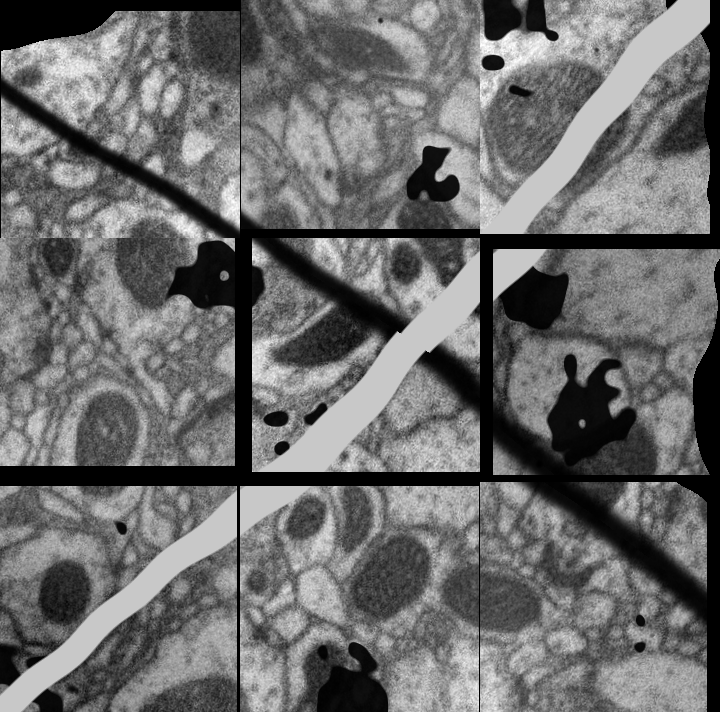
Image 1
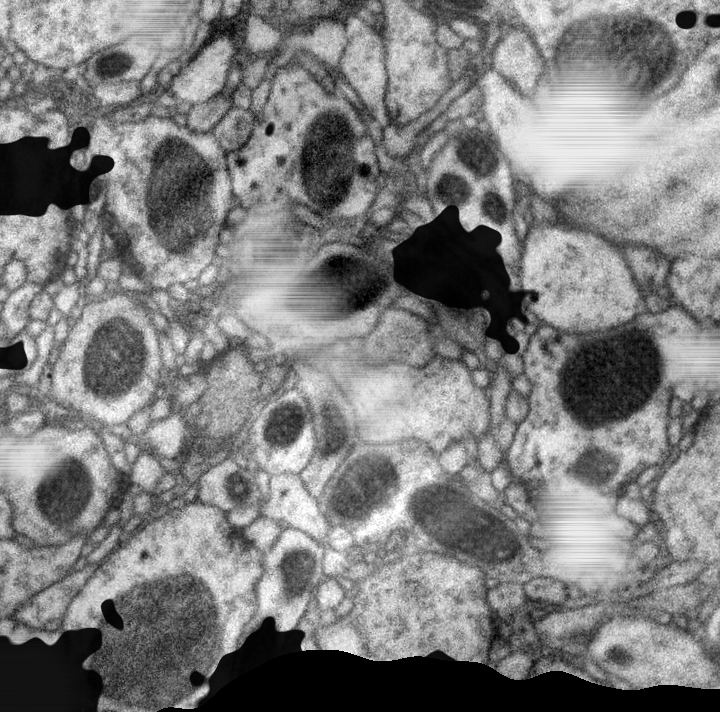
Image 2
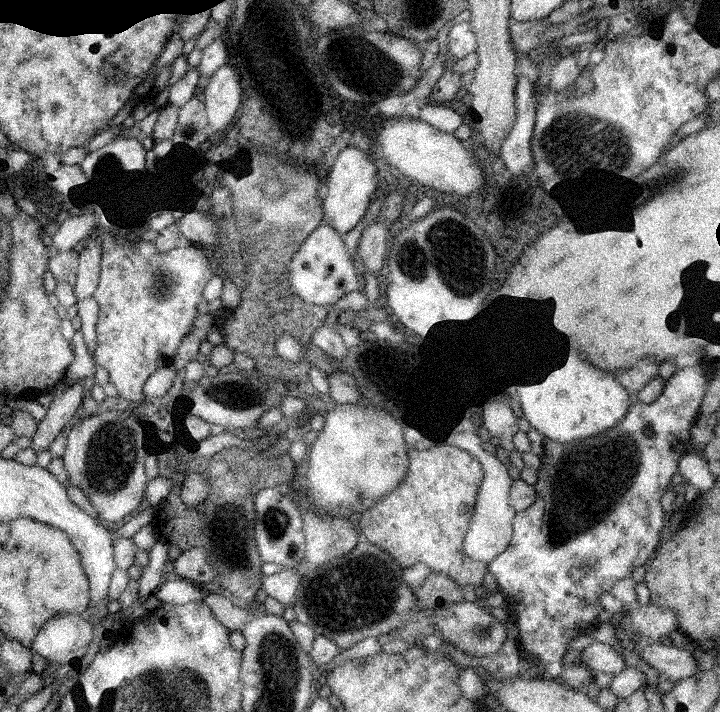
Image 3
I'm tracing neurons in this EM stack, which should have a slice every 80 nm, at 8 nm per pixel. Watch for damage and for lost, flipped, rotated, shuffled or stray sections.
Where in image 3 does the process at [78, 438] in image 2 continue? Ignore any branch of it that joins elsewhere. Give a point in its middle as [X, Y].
[28, 572]

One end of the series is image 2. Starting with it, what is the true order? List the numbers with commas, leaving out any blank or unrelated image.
2, 1, 3

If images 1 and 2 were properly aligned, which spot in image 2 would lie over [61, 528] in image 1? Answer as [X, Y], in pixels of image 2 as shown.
[61, 424]

